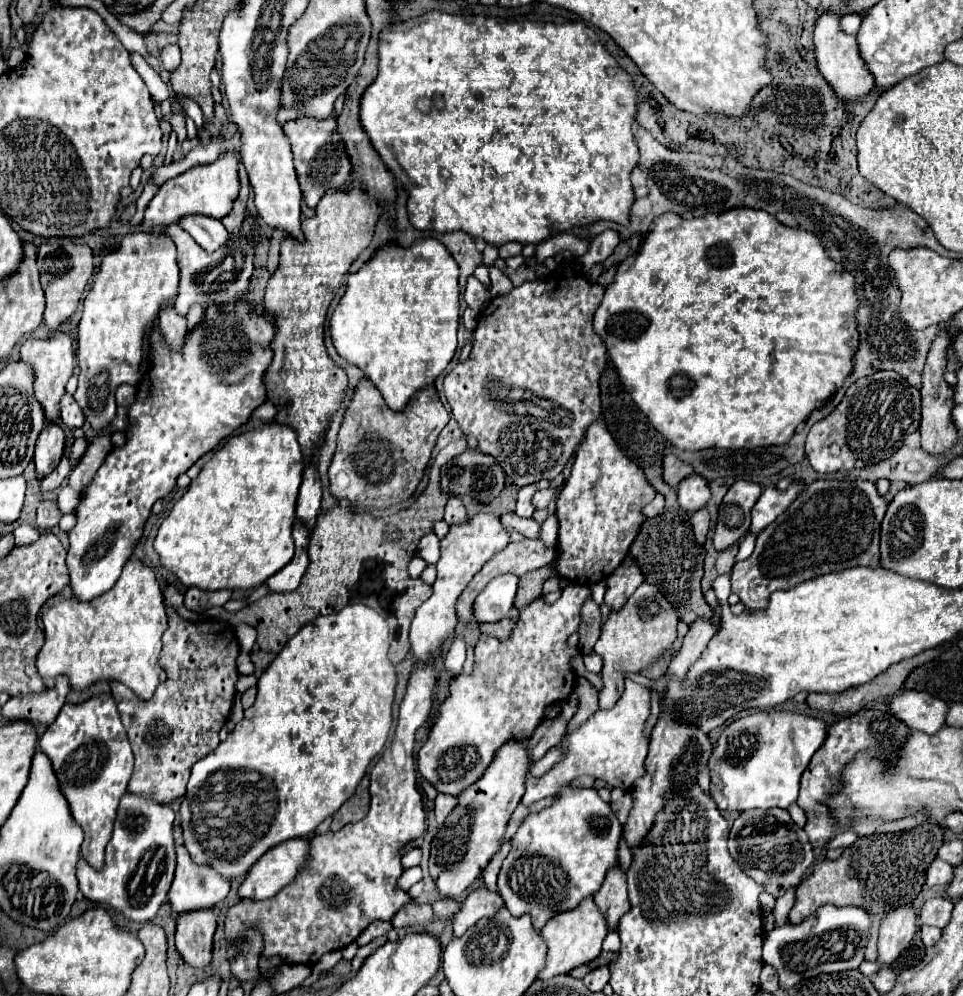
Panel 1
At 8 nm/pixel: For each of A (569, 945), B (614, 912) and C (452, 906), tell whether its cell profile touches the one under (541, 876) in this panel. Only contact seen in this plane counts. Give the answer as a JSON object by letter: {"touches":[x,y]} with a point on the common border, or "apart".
{"A":{"touches":[565,909]},"B":{"touches":[604,878]},"C":"apart"}

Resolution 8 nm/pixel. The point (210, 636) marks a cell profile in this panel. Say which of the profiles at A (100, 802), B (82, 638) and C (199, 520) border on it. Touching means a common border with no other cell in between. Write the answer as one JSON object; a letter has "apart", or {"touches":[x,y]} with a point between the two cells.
{"A":{"touches":[127,739]},"B":{"touches":[159,664]},"C":"apart"}

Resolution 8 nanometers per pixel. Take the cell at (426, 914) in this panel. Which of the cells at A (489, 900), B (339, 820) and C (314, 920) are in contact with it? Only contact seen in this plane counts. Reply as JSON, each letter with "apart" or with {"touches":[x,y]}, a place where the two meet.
{"A":"apart","B":"apart","C":{"touches":[399,909]}}

